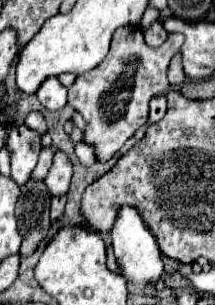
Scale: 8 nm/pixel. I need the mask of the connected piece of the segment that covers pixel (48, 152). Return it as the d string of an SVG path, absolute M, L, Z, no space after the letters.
M51 146L51 148L43 148L43 150L41 150L41 154L39 154L39 162L37 162L37 166L35 166L35 170L33 170L31 178L35 178L35 180L43 180L43 178L47 176L47 172L49 172L49 168L51 168L53 152L55 152L55 148L53 148L53 146Z

